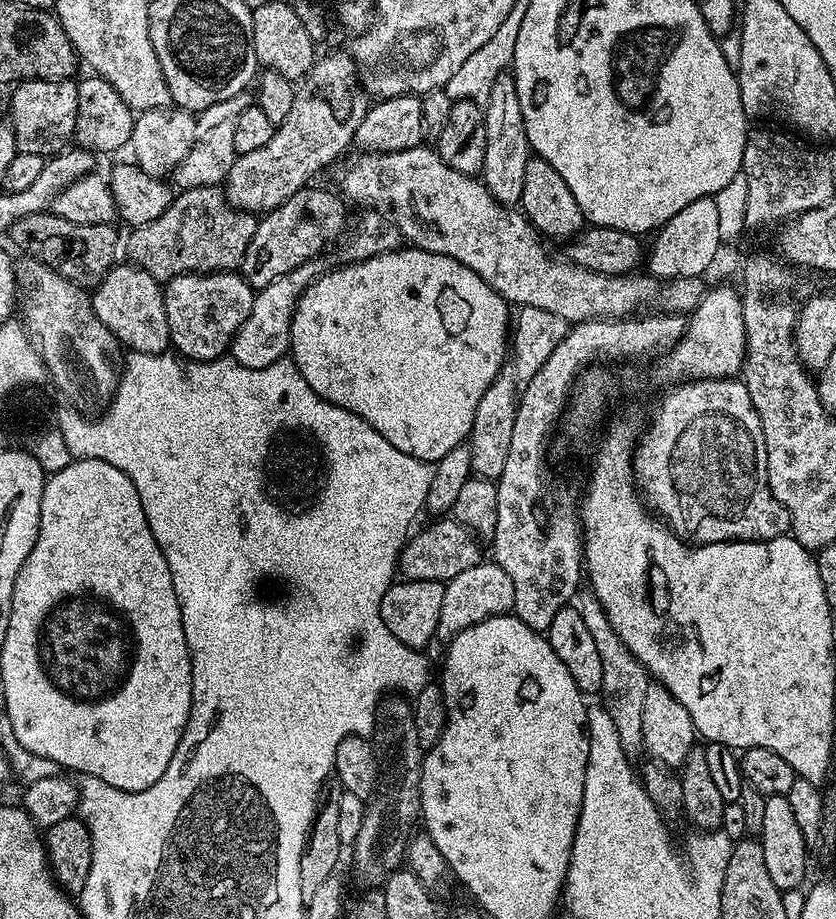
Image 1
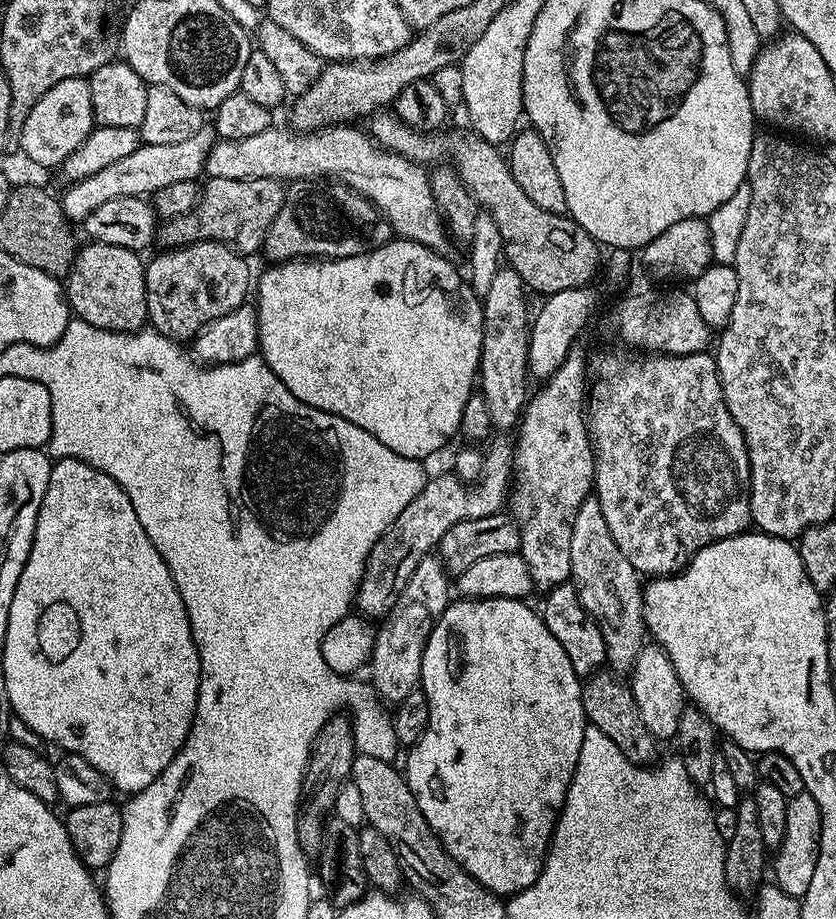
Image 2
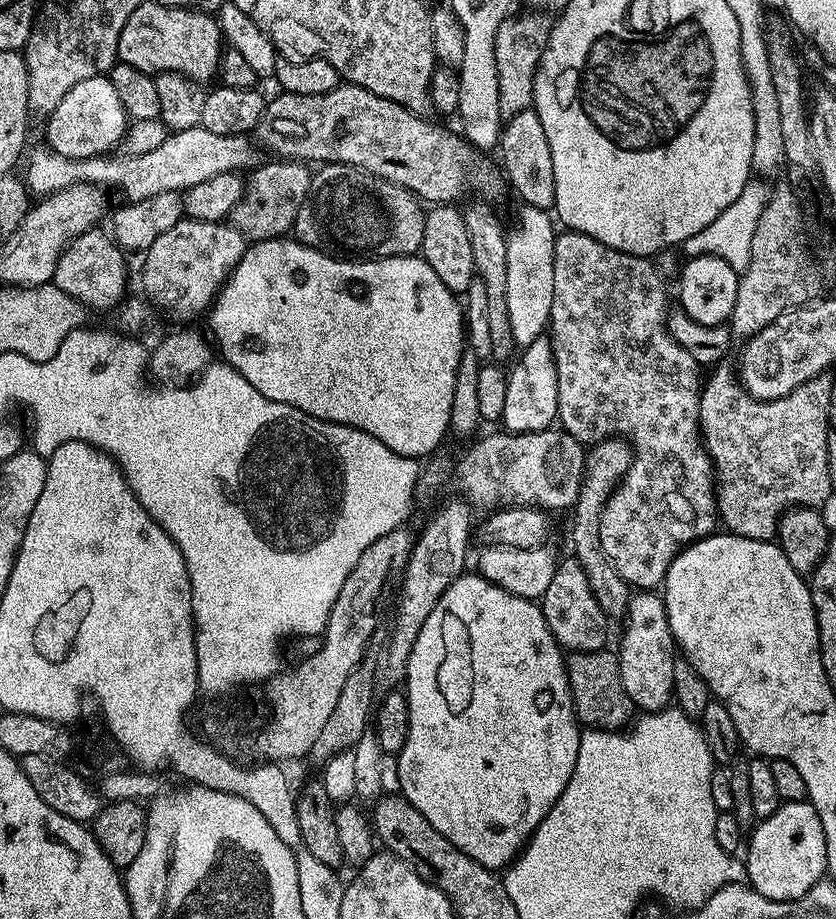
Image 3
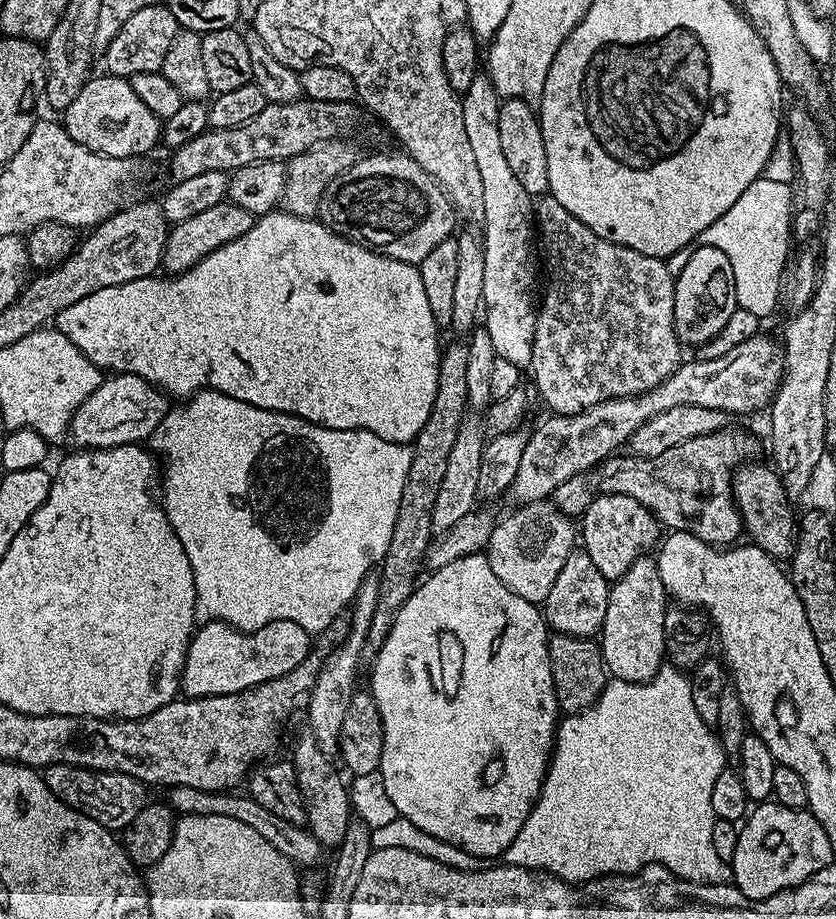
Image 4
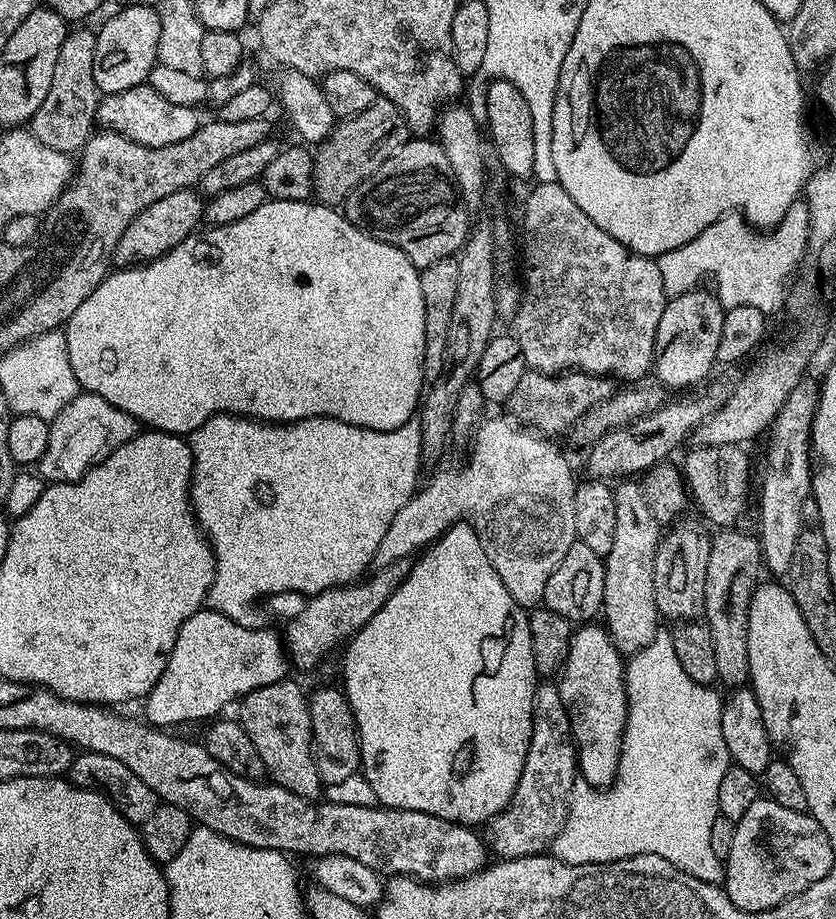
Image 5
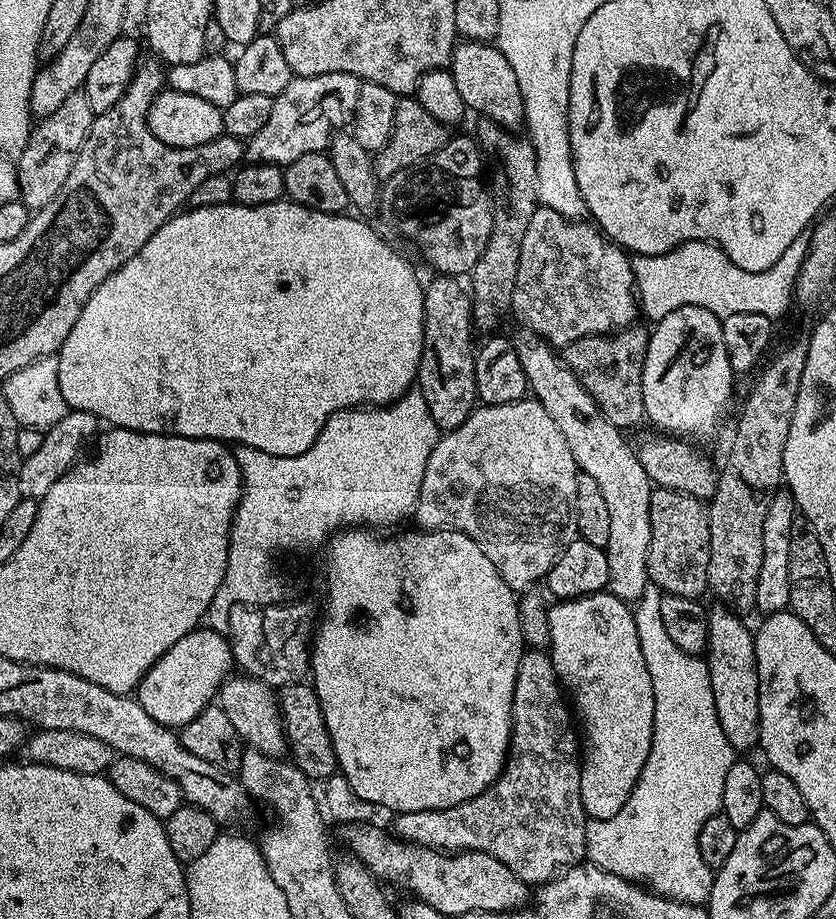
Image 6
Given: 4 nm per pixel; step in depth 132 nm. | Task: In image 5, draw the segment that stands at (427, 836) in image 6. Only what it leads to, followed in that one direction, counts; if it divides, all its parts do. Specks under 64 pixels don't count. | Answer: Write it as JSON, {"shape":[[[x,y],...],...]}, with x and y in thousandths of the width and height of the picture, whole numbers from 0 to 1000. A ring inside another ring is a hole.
{"shape":[[[651,742],[642,748],[636,782],[636,806],[615,868],[606,879],[581,898],[583,922],[594,933],[604,936],[645,931],[659,919],[675,898],[675,889],[679,886],[677,872],[683,867],[684,855],[691,848],[684,787],[677,768],[670,762],[670,750],[664,743]]]}

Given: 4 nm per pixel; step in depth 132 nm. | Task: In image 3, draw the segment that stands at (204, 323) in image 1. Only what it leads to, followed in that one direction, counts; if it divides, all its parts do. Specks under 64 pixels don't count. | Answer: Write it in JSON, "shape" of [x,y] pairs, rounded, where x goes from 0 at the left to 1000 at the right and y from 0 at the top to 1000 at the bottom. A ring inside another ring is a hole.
{"shape":[[[214,239],[208,246],[203,246],[203,250],[199,250],[199,255],[193,255],[190,259],[184,259],[184,263],[171,275],[172,288],[167,292],[167,309],[172,312],[172,318],[188,331],[191,335],[197,335],[201,339],[207,339],[211,344],[234,344],[238,339],[248,341],[252,336],[257,325],[263,321],[263,314],[268,312],[268,308],[273,306],[273,299],[285,289],[285,285],[289,281],[294,269],[292,256],[275,242],[264,242],[261,239]]]}

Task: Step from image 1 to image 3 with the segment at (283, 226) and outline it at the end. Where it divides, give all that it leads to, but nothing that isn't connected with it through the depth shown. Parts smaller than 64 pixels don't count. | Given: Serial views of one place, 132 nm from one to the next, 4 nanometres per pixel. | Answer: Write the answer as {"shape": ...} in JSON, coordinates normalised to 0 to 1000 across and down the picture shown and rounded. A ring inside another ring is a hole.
{"shape":[[[389,177],[379,183],[383,184],[373,187],[368,214],[356,229],[356,237],[352,245],[353,260],[366,268],[382,270],[394,276],[434,276],[440,281],[453,281],[490,279],[502,274],[510,230],[502,214],[496,213],[488,205],[417,178]]]}

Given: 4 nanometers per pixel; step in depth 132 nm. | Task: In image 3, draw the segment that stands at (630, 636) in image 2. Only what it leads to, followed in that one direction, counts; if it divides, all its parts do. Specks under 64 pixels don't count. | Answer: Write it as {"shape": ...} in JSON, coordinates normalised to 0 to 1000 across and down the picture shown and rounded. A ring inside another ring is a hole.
{"shape":[[[728,474],[726,479],[714,479],[702,489],[699,498],[699,519],[691,533],[691,542],[684,561],[684,592],[689,595],[687,608],[701,620],[701,629],[706,633],[706,642],[711,642],[711,651],[715,651],[715,659],[720,659],[722,669],[728,672],[745,672],[751,668],[751,650],[754,637],[734,620],[732,613],[718,593],[718,560],[725,546],[732,541],[732,534],[742,526],[754,503],[756,502],[756,484],[739,474]]]}

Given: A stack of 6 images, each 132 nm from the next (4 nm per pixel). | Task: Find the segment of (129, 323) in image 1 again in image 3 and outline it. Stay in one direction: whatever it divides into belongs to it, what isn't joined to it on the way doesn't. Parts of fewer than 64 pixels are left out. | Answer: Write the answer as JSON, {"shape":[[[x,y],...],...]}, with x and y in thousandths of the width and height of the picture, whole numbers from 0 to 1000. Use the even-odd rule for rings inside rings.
{"shape":[[[120,251],[99,252],[97,257],[85,261],[69,281],[69,289],[61,303],[61,308],[67,309],[69,316],[84,320],[84,324],[89,324],[105,337],[134,334],[138,336],[150,325],[148,317],[153,313],[150,275],[128,251]]]}

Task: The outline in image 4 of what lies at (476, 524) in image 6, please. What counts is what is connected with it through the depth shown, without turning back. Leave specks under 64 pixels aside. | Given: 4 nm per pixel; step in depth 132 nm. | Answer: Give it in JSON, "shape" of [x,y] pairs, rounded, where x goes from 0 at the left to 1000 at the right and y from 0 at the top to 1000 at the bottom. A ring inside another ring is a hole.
{"shape":[[[640,544],[638,548],[623,548],[614,554],[590,569],[581,604],[605,642],[646,659],[663,639],[677,607],[690,595],[691,579],[684,576],[685,567],[656,544]],[[441,625],[433,633],[433,638],[426,644],[426,651],[419,658],[421,676],[416,679],[416,693],[403,700],[391,711],[388,726],[384,727],[380,738],[373,748],[373,754],[368,761],[366,780],[374,804],[388,819],[397,820],[407,813],[407,795],[409,794],[409,781],[414,781],[414,773],[419,768],[419,760],[427,753],[426,726],[433,723],[435,700],[438,690],[443,686],[443,672],[447,670],[447,659],[452,659],[452,642],[455,632],[449,626]]]}

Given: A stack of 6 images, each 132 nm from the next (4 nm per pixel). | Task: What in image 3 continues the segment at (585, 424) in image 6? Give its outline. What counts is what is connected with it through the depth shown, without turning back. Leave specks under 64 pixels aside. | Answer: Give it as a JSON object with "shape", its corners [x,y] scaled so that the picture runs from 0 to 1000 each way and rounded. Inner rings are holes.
{"shape":[[[780,642],[757,643],[751,650],[751,668],[745,671],[744,679],[746,689],[742,692],[742,705],[739,704],[744,746],[749,746],[749,755],[754,755],[757,767],[767,776],[789,775],[805,765],[806,720],[811,717],[811,702],[801,686],[793,647]]]}

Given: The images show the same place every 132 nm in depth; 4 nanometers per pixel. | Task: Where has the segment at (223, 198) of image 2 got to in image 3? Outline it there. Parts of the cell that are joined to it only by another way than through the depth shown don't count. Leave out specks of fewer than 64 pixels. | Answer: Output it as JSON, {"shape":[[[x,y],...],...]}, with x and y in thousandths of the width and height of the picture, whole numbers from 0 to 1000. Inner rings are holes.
{"shape":[[[330,172],[327,175],[327,178],[312,177],[300,184],[301,193],[295,193],[292,214],[285,224],[280,224],[275,236],[275,243],[297,263],[329,261],[348,254],[356,237],[356,229],[368,214],[368,205],[373,200],[370,180],[348,172]]]}

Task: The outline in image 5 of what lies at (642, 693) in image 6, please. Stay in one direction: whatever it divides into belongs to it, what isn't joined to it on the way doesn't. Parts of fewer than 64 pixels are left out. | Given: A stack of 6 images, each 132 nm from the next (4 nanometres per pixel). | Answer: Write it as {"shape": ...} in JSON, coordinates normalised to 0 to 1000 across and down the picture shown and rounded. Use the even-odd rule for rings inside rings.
{"shape":[[[703,677],[684,689],[679,714],[667,732],[670,762],[677,768],[684,787],[684,803],[689,812],[689,830],[693,843],[708,857],[728,857],[737,849],[742,832],[742,813],[746,811],[746,791],[751,785],[751,761],[746,745],[748,715],[734,703],[726,682]]]}

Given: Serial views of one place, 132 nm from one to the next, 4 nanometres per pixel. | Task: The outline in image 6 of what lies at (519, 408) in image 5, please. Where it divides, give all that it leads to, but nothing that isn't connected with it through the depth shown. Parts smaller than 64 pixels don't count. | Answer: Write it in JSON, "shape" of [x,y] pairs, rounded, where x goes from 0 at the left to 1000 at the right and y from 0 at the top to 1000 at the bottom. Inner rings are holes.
{"shape":[[[766,356],[743,357],[725,366],[691,368],[691,372],[682,372],[672,379],[676,398],[694,412],[722,454],[743,468],[752,468],[773,457],[768,437],[768,398],[773,394],[778,361],[774,356]]]}

